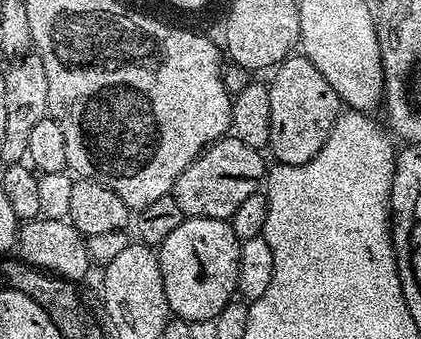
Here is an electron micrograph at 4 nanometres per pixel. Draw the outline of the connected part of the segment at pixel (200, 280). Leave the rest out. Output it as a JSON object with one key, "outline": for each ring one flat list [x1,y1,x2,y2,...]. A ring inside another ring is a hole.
{"outline":[[184,218,181,226,157,249,167,307,178,319,214,320,236,295,239,286,239,245,226,220]]}

